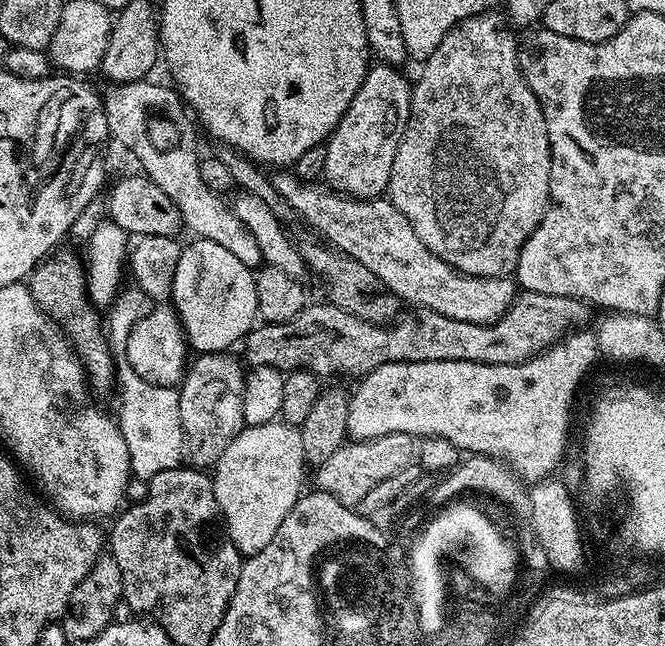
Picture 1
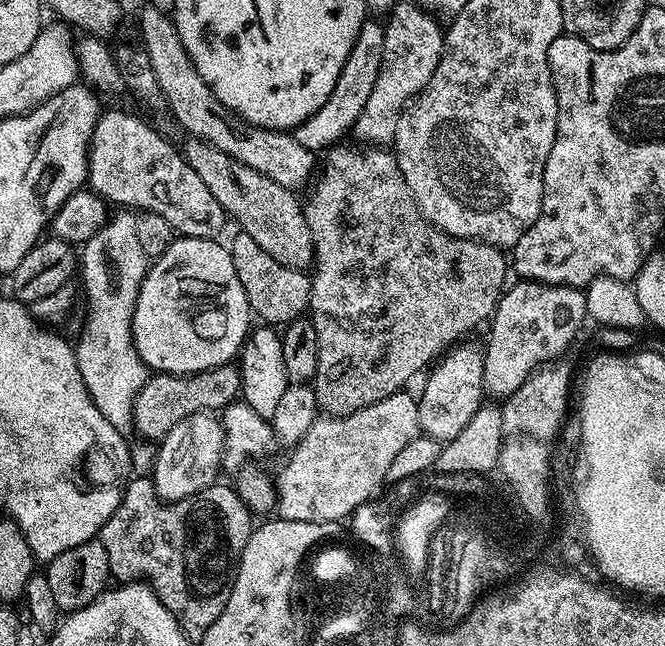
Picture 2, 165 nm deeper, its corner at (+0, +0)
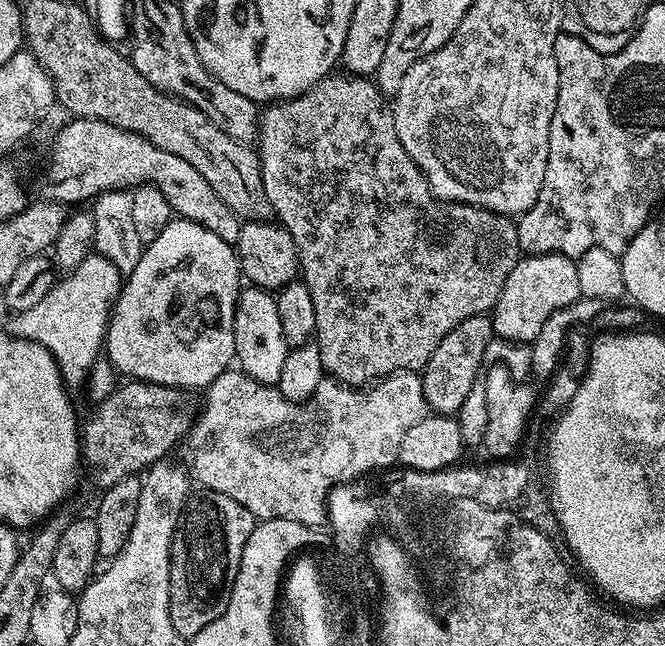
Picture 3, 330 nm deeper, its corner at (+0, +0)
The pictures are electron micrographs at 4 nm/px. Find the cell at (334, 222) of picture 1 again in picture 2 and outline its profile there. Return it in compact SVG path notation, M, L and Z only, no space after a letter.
M145 6L140 12L140 32L144 35L142 47L149 55L163 103L167 110L172 111L173 118L188 131L189 137L204 140L213 148L222 150L222 154L250 166L250 170L266 174L266 178L278 182L278 186L300 190L304 183L307 185L313 179L318 168L317 153L298 142L291 131L276 132L273 128L248 124L218 102L210 86L206 86L198 70L194 70L194 62L190 62L178 38L176 22L169 13Z

